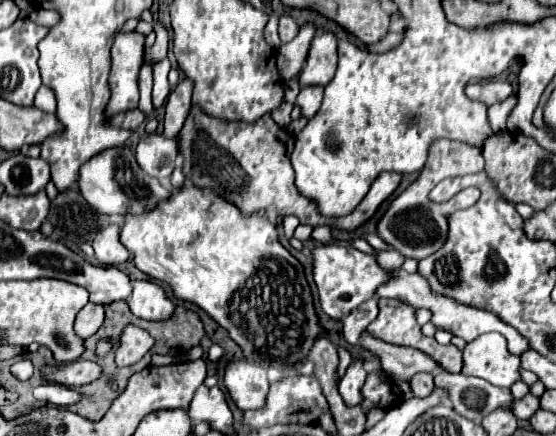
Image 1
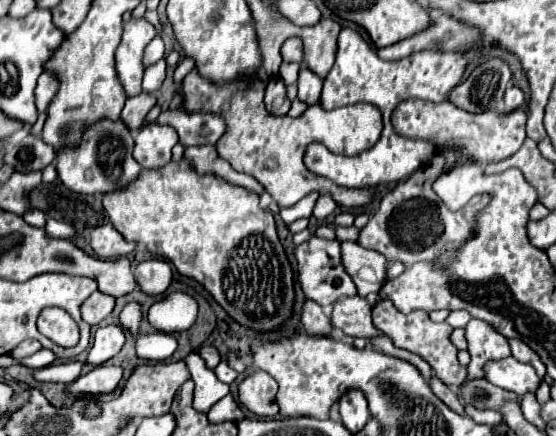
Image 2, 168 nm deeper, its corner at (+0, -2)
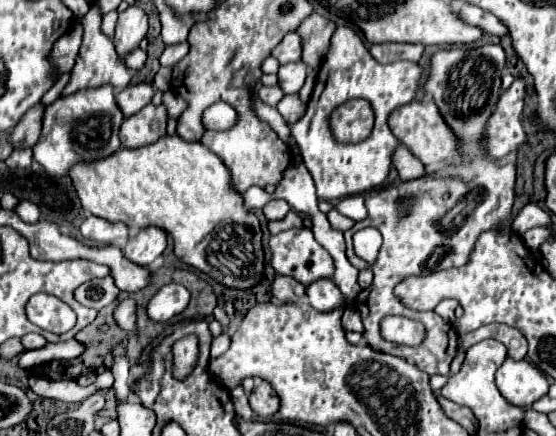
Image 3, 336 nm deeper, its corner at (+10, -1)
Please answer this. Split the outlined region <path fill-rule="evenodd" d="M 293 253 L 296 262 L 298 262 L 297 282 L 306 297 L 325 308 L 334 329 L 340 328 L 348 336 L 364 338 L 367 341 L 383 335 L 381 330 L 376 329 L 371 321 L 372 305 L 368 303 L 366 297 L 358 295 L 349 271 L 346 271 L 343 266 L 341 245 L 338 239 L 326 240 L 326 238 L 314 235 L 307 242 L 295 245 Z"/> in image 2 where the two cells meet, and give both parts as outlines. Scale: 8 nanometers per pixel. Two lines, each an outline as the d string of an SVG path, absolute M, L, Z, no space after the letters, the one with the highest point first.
M318 235L309 238L307 242L295 245L293 255L298 262L298 281L303 293L311 301L317 302L319 306L330 312L334 302L358 295L356 285L350 277L349 271L346 271L341 259L341 245L338 239L331 240Z
M354 295L342 298L334 302L328 312L331 326L334 329L340 328L348 336L364 338L367 341L382 336L381 330L376 329L371 321L371 308L372 305L366 297Z

